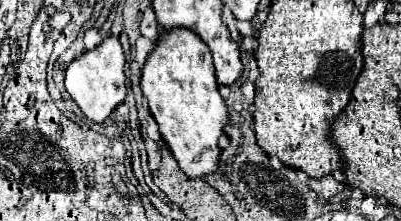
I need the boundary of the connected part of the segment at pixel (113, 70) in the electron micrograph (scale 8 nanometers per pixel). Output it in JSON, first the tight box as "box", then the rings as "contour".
{"box":[65,36,125,122],"contour":[[[107,36],[97,48],[85,50],[75,58],[65,72],[65,88],[83,114],[93,122],[105,122],[105,118],[125,100],[125,54],[117,36]]]}

